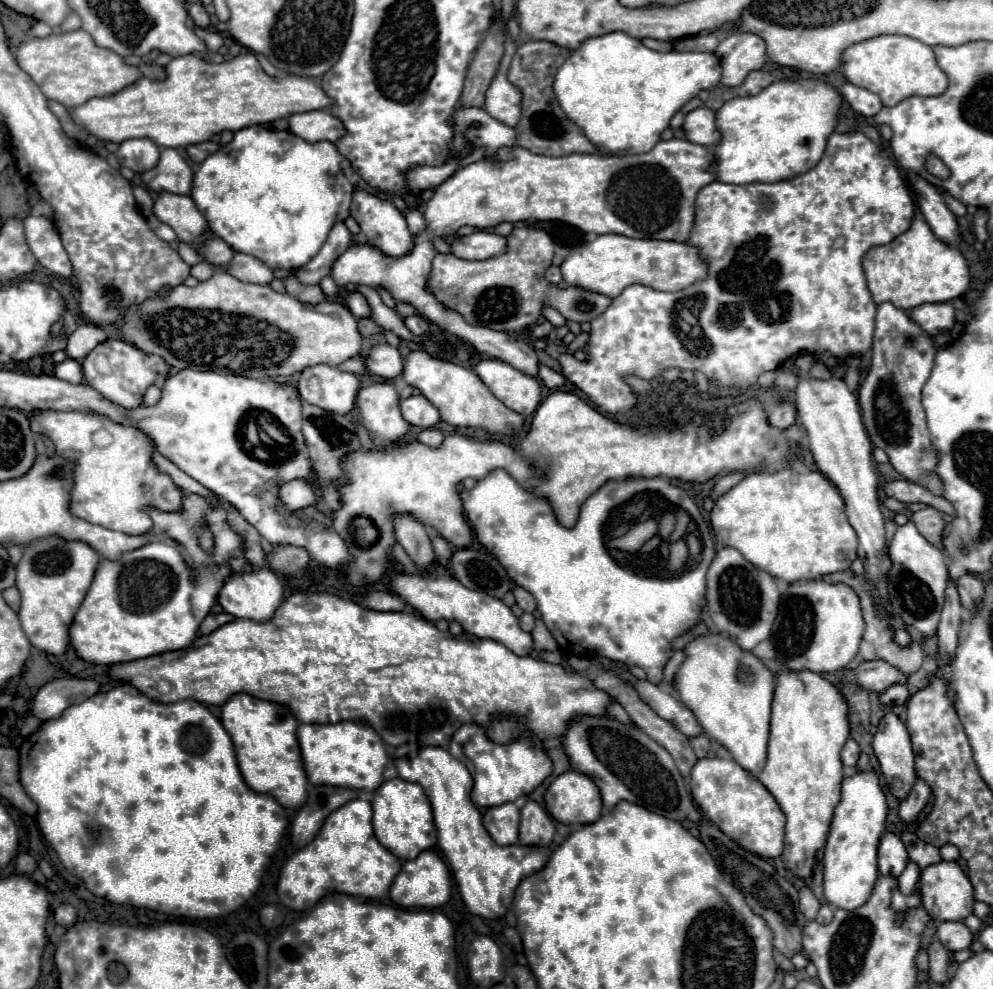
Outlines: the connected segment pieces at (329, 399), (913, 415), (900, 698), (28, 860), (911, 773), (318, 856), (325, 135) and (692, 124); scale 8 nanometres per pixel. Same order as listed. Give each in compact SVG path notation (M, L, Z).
M328 364L304 368L298 382L298 394L302 400L336 414L348 414L354 408L358 390L360 382L354 374Z
M892 302L878 304L872 362L860 384L858 402L872 444L888 454L896 472L916 484L924 484L924 488L928 488L934 496L942 496L944 484L936 474L938 456L932 448L926 428L926 414L920 402L922 386L932 372L934 354L936 348L932 338L908 316L906 310L896 308Z
M892 684L888 690L884 690L880 694L882 704L904 704L908 698L910 698L910 694L904 684Z
M18 854L16 858L16 874L30 876L36 870L36 860L30 854Z
M888 712L882 720L884 730L874 734L872 748L890 792L904 800L916 780L910 736L904 722L896 714Z
M354 798L332 812L328 820L324 820L320 832L306 848L288 858L280 872L276 892L284 906L298 912L314 908L316 902L330 892L344 892L366 900L380 900L388 894L388 888L400 868L402 860L388 852L374 836L370 802Z
M326 110L292 114L288 120L290 130L296 136L304 138L306 142L320 142L320 140L336 142L340 136L344 136L344 124Z
M706 106L688 112L686 120L682 124L682 130L686 132L684 134L686 140L694 142L694 144L714 146L720 140L718 132L716 132L716 126L714 126L714 112Z

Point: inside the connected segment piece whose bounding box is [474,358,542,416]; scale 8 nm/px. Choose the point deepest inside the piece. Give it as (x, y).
(521, 393)

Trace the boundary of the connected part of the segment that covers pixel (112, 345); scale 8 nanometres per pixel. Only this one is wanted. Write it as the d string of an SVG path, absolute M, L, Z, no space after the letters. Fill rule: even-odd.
M110 338L98 344L82 362L86 382L96 388L106 400L112 400L114 404L120 404L124 408L138 408L142 404L146 388L152 384L162 384L166 380L168 370L170 366L160 356L144 354L136 346L118 338Z

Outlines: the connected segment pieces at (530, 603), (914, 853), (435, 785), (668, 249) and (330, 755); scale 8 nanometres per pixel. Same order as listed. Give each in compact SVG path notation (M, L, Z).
M514 588L514 596L516 596L516 604L524 610L524 612L534 612L536 610L536 600L534 600L534 596L528 592L528 590L524 590L524 588Z
M910 828L902 830L900 838L902 838L902 842L904 842L906 850L908 850L910 860L912 860L914 864L918 864L920 870L924 870L924 868L928 868L928 866L932 866L932 864L938 864L938 862L942 860L942 858L940 858L940 850L938 850L936 846L928 844L928 842L920 840L920 838L914 834L914 830L910 830Z
M426 746L426 760L422 760L420 756L416 756L414 760L396 758L394 766L396 766L400 778L424 786L426 796L428 796L428 800L432 804L432 812L434 812L434 824L436 824L436 830L438 830L438 846L442 848L446 860L450 862L452 874L454 874L454 878L458 882L458 888L460 888L460 882L462 882L462 892L460 894L462 894L468 910L472 914L478 914L478 916L490 918L490 920L504 916L508 906L510 906L510 902L512 902L512 898L514 898L514 890L516 890L518 882L524 876L544 868L544 864L548 860L547 852L550 849L554 849L557 845L553 843L549 847L540 847L524 846L524 844L510 844L510 846L496 844L492 840L492 836L488 834L488 830L484 828L484 824L482 824L482 814L476 810L476 804L472 804L472 800L470 800L472 776L468 772L468 768L464 768L464 764L460 760L450 756L450 752L446 748Z
M602 234L592 242L574 248L560 264L562 280L590 292L616 298L630 284L644 284L654 290L676 292L688 288L706 276L706 264L698 256L698 248L668 240L636 240L620 234Z
M300 724L298 742L304 758L308 780L314 786L340 786L352 790L376 790L382 784L382 774L388 764L382 738L366 724Z

